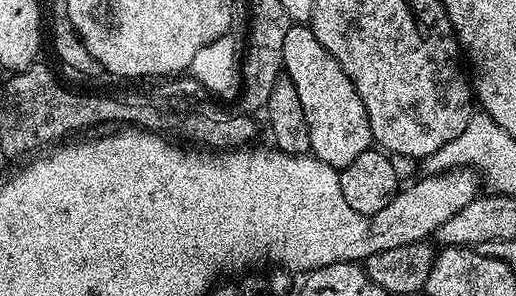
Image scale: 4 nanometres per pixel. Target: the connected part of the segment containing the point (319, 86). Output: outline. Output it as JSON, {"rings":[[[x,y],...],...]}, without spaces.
{"rings":[[[293,23],[286,32],[282,45],[283,71],[294,82],[298,98],[302,101],[302,110],[306,113],[306,126],[310,126],[311,155],[326,162],[331,168],[342,169],[350,166],[358,154],[369,151],[374,141],[366,106],[346,70],[318,42],[311,27]]]}

